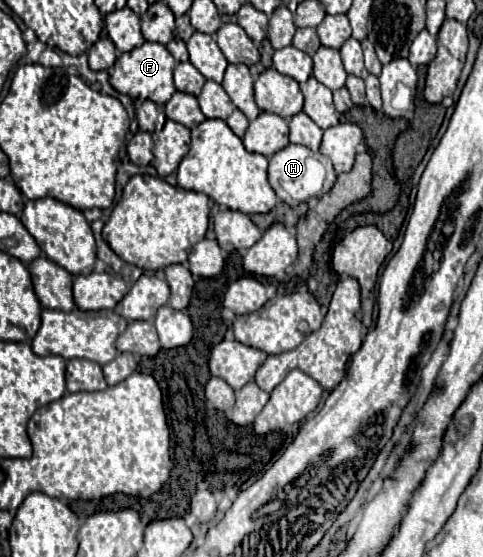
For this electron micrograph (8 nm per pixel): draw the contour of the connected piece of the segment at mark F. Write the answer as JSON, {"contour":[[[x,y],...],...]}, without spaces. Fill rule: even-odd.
{"contour":[[[144,42],[142,46],[124,52],[116,64],[110,70],[110,84],[120,92],[128,94],[132,100],[152,100],[156,104],[166,104],[170,96],[176,92],[172,70],[176,66],[176,60],[172,60],[172,54],[166,50],[164,44],[156,42]]]}

